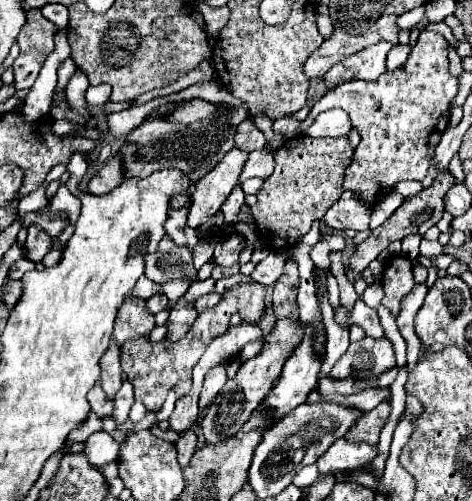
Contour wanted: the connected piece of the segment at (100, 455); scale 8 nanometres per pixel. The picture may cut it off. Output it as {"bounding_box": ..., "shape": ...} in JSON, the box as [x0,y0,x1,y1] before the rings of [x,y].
{"bounding_box":[85,430,119,468],"shape":[[[105,430],[91,434],[85,442],[85,454],[87,454],[89,462],[97,468],[103,468],[105,464],[115,462],[117,450],[119,450],[119,444]]]}

